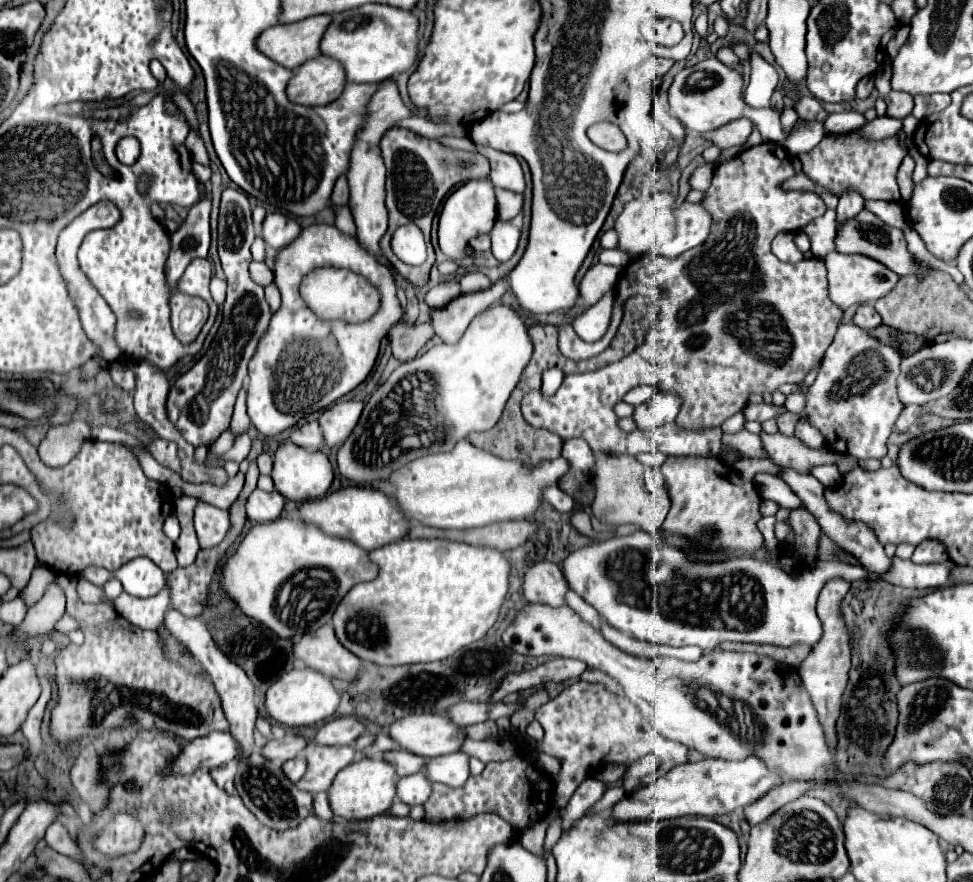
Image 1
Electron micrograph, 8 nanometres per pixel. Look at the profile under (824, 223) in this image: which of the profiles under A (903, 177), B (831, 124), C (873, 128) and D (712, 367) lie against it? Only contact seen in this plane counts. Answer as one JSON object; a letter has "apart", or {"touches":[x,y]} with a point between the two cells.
{"A":"apart","B":"apart","C":"apart","D":{"touches":[814,219]}}

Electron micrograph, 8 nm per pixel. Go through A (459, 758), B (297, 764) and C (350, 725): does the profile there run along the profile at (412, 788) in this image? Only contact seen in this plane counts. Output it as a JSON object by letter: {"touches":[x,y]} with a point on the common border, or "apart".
{"A":{"touches":[427,776]},"B":"apart","C":"apart"}

